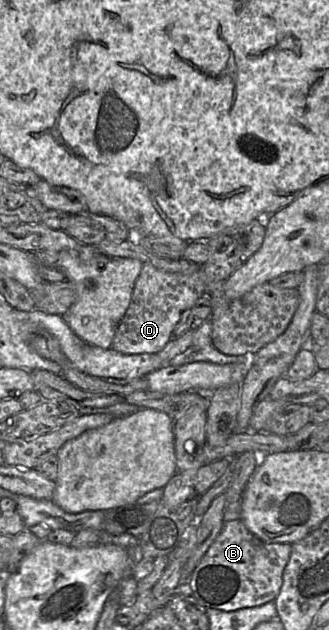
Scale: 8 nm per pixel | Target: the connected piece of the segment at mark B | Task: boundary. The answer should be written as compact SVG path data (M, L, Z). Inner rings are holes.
M242 520L228 521L224 523L215 541L188 577L192 595L206 608L215 608L227 612L275 601L283 582L283 572L290 559L290 554L291 544L265 543L252 534Z

